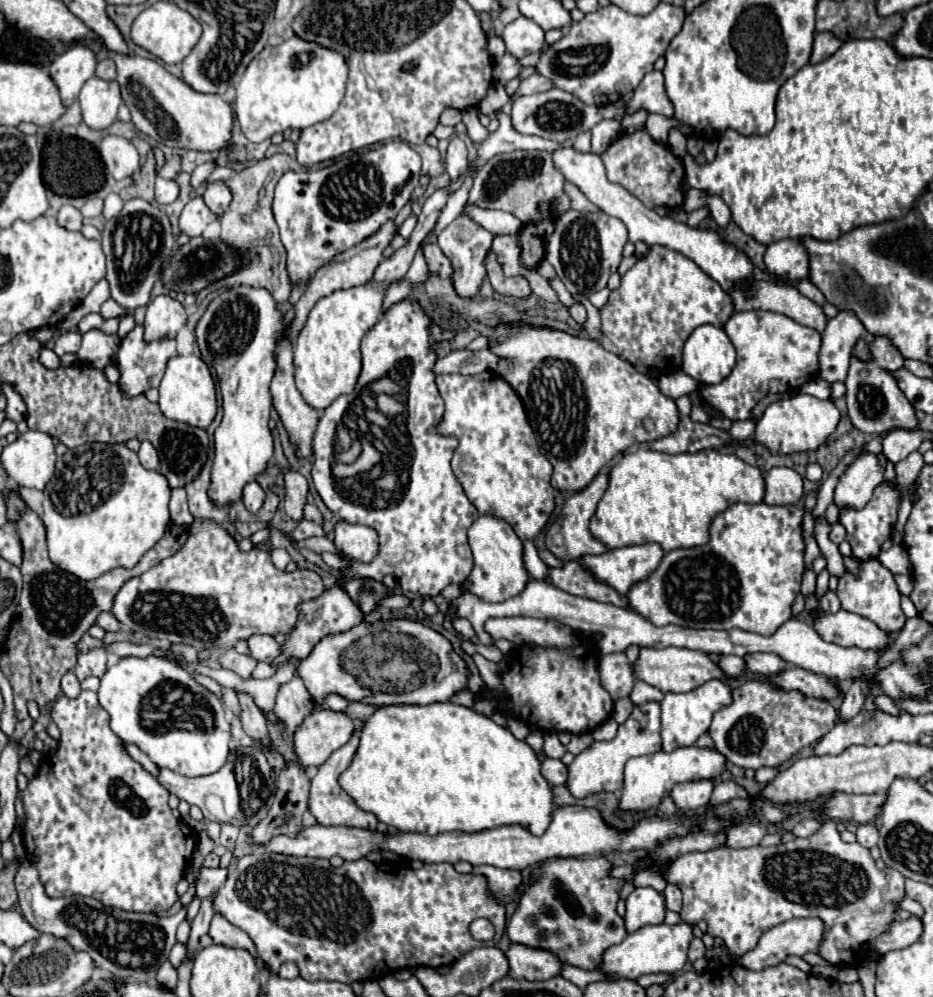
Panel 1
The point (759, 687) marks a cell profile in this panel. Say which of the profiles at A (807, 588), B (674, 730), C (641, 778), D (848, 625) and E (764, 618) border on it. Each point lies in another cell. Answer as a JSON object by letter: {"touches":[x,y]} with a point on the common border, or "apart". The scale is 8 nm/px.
{"A":"apart","B":{"touches":[720,708]},"C":{"touches":[720,753]},"D":"apart","E":"apart"}

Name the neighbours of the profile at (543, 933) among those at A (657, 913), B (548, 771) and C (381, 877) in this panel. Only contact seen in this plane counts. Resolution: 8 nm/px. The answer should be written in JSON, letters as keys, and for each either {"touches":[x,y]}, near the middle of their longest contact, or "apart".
{"A":{"touches":[625,926]},"B":"apart","C":{"touches":[505,924]}}

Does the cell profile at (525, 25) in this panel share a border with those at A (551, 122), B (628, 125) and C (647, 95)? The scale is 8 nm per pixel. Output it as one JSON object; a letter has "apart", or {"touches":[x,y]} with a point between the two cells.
{"A":"apart","B":"apart","C":"apart"}

